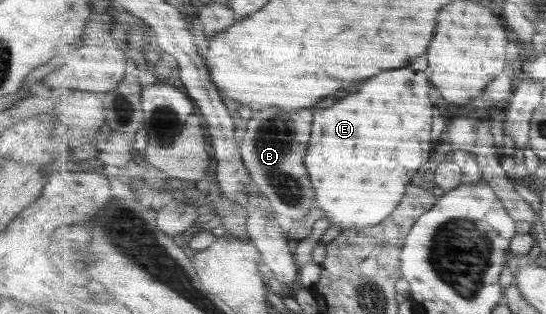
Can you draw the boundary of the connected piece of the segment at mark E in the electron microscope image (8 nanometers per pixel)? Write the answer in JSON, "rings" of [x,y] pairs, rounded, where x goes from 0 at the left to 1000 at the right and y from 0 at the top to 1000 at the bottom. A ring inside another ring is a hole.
{"rings":[[[738,213],[738,220],[720,220],[720,226],[705,226],[676,258],[668,258],[665,290],[658,290],[654,303],[643,303],[628,322],[621,322],[617,334],[603,341],[603,347],[581,347],[581,392],[573,392],[573,475],[566,475],[566,551],[573,551],[573,589],[581,602],[581,662],[595,672],[595,691],[610,704],[610,723],[632,723],[632,729],[647,729],[647,723],[679,723],[679,717],[694,717],[701,710],[738,640],[749,583],[756,576],[756,564],[767,551],[767,538],[777,532],[789,506],[793,475],[793,322],[786,309],[791,271],[786,271],[786,252],[775,226],[760,226],[753,213]]]}

